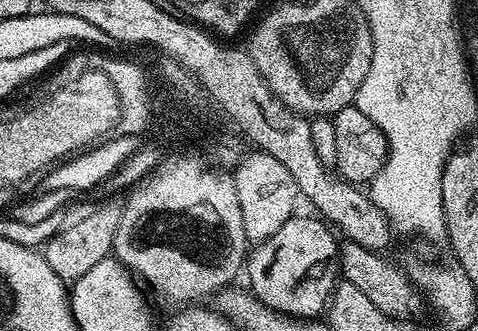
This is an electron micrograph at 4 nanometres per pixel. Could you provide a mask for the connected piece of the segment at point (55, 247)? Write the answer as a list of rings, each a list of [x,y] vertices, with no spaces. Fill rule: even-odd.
[[[101,200],[105,202],[81,202],[66,212],[65,218],[60,219],[55,236],[46,242],[43,253],[47,264],[51,264],[51,272],[59,276],[61,281],[72,284],[79,280],[99,264],[99,260],[110,257],[113,254],[113,241],[115,232],[119,232],[119,220],[121,219],[121,206],[113,203],[113,200]]]

